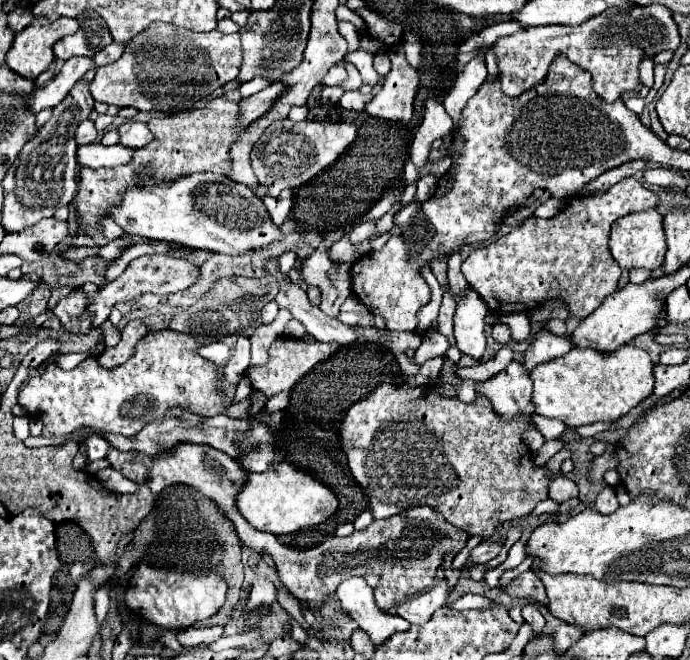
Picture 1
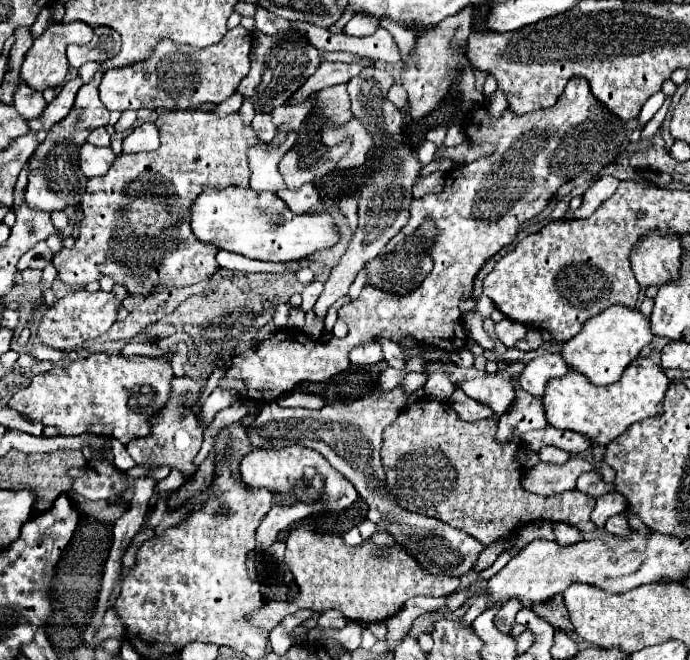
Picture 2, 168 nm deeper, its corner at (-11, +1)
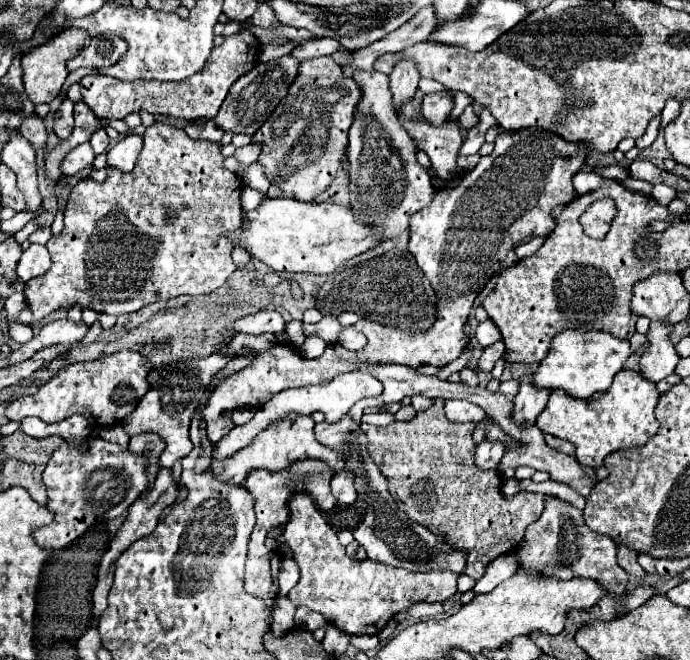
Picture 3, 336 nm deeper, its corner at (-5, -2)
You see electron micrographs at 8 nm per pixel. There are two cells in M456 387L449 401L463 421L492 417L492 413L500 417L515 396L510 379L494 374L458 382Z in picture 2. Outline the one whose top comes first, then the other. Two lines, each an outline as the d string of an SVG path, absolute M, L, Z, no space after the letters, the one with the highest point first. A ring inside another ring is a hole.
M494 374L466 382L458 382L456 387L463 390L467 397L486 404L492 413L499 417L504 414L504 411L507 411L512 398L515 396L510 379L498 377Z
M456 389L449 398L451 408L457 412L459 418L463 421L473 422L482 418L492 417L492 411L486 404L479 403L473 398L467 397L463 390Z

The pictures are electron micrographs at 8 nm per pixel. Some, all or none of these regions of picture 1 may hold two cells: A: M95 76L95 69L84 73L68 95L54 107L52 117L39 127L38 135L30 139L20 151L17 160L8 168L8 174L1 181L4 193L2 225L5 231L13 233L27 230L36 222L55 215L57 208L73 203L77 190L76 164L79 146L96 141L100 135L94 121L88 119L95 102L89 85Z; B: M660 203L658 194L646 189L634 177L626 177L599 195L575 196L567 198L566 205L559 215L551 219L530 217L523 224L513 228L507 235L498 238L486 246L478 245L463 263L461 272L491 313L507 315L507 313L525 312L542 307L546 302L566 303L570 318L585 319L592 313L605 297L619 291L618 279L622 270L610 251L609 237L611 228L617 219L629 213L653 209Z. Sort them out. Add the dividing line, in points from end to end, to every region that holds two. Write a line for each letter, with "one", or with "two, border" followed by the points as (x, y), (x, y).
A: two, border (87, 119), (75, 131), (74, 137), (79, 145)
B: one

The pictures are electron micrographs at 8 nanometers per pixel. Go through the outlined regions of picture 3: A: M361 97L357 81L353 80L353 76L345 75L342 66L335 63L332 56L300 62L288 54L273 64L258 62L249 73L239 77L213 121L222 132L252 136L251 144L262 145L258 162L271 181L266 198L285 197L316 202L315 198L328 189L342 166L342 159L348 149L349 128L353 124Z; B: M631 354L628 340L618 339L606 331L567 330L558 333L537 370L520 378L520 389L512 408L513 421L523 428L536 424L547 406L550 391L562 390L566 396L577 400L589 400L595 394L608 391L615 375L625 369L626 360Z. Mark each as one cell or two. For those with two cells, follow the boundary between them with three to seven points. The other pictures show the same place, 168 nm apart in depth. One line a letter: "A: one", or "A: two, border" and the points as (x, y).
A: two, border (300, 62), (284, 97), (252, 136)
B: two, border (532, 374), (530, 378), (532, 384), (537, 388), (544, 388), (549, 391)

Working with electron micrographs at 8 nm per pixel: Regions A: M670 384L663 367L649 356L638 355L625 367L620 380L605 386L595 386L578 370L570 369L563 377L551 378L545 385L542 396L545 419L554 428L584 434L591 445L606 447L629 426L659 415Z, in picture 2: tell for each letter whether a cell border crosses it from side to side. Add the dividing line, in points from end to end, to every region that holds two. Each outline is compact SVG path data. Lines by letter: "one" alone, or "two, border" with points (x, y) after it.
A: one

